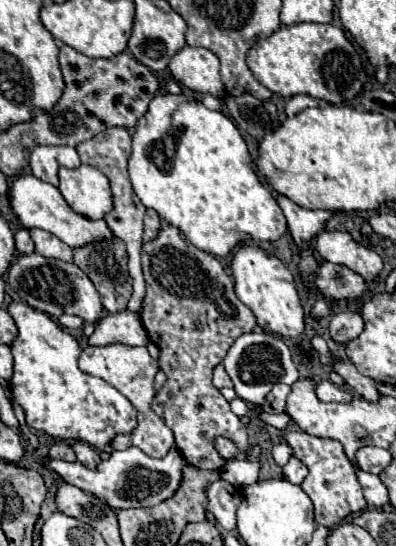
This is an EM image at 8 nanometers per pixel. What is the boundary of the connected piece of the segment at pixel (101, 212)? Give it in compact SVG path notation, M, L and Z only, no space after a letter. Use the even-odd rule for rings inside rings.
M80 165L76 169L60 169L60 193L66 203L88 219L104 219L114 203L108 177L96 167Z

